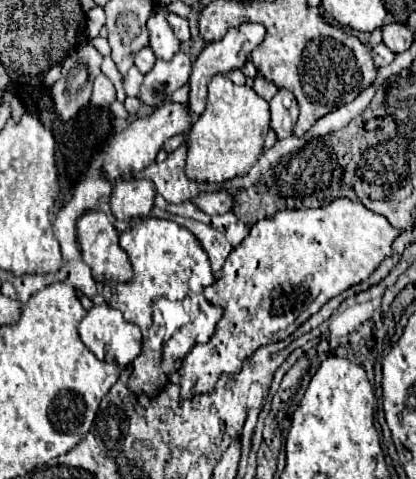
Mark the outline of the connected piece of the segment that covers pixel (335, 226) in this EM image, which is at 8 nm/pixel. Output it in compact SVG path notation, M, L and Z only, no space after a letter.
M335 198L321 208L281 210L271 218L255 222L247 238L227 256L223 276L204 289L205 298L213 305L221 306L225 314L211 340L207 344L195 344L183 358L179 368L181 398L213 392L221 374L237 374L247 356L251 356L259 346L273 342L275 332L285 330L305 312L317 312L333 296L339 296L347 288L367 280L383 258L391 256L391 244L397 236L399 230L393 228L385 216L371 212L361 202L353 202L349 198Z

